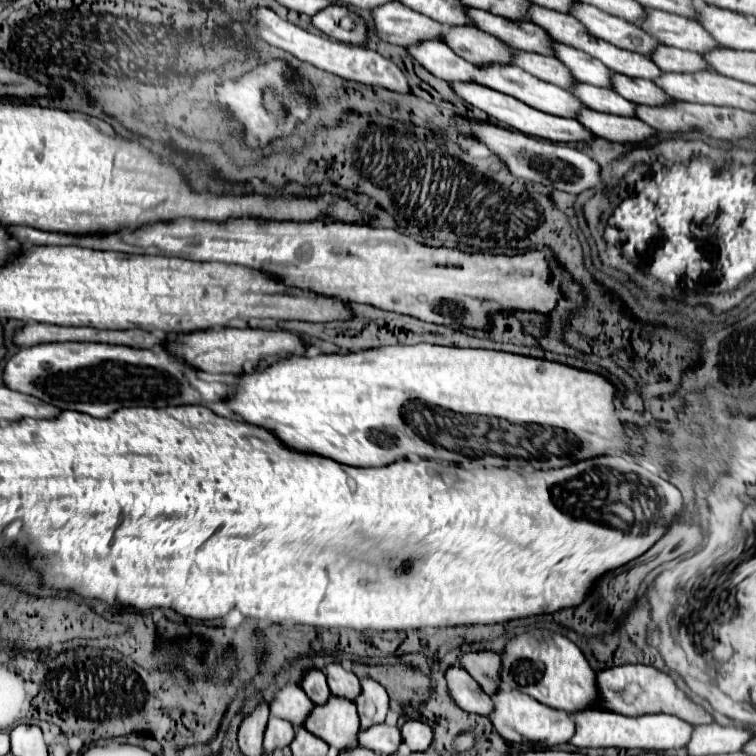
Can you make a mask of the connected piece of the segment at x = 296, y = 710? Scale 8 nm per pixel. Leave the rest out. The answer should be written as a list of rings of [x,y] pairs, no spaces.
[[[289,684],[287,688],[283,688],[277,694],[277,698],[271,702],[271,714],[291,722],[295,730],[305,724],[313,708],[315,704],[311,704],[309,696],[295,684]]]

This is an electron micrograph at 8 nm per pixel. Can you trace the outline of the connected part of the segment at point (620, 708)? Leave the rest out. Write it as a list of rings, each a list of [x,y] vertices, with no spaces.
[[[635,664],[635,666],[615,666],[609,670],[603,670],[597,674],[597,686],[599,686],[599,696],[601,696],[601,708],[605,710],[615,710],[623,716],[645,716],[645,714],[671,714],[677,716],[691,726],[701,726],[701,724],[711,724],[713,716],[699,704],[695,704],[677,684],[675,680],[645,664]]]

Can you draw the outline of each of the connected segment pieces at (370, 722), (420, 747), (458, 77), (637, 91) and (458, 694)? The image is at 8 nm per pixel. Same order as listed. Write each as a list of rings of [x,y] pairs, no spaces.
[[[371,678],[361,680],[361,684],[363,684],[363,692],[359,700],[355,700],[355,704],[361,718],[361,728],[367,730],[375,724],[385,722],[385,716],[389,712],[389,696],[385,688]]]
[[[417,720],[405,722],[401,728],[403,732],[403,742],[409,746],[411,752],[425,752],[433,744],[433,730]]]
[[[423,42],[407,48],[407,52],[423,64],[433,76],[443,78],[447,82],[475,82],[479,68],[461,56],[457,56],[447,44],[441,42]]]
[[[615,74],[613,76],[613,86],[623,98],[627,98],[635,104],[661,106],[661,104],[673,104],[675,102],[671,96],[667,96],[667,92],[663,92],[663,88],[655,86],[655,82],[651,82],[651,80],[629,78],[629,76],[623,76],[623,74]]]
[[[459,666],[447,670],[447,686],[453,700],[465,710],[481,716],[489,716],[493,712],[493,700],[489,694],[481,690],[481,686]]]

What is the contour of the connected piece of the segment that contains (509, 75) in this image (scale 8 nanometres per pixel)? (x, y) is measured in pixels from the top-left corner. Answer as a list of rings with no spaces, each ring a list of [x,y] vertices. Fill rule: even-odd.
[[[481,66],[481,74],[477,78],[479,84],[483,86],[489,86],[489,88],[495,88],[499,92],[505,92],[505,94],[511,94],[515,96],[517,100],[523,100],[525,104],[541,110],[541,112],[547,112],[547,114],[553,114],[553,116],[563,116],[563,118],[575,118],[581,110],[585,110],[587,106],[577,98],[573,96],[569,90],[563,90],[555,84],[549,84],[549,82],[543,82],[539,80],[537,76],[517,68],[517,66]]]

